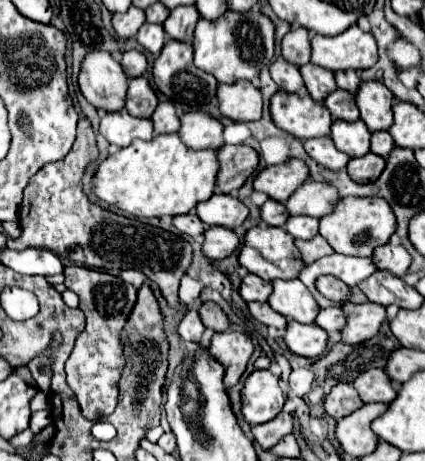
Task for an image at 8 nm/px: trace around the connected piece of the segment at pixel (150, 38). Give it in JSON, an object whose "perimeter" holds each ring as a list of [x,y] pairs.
{"perimeter":[[[144,23],[144,25],[140,27],[136,39],[138,39],[138,43],[140,43],[144,49],[148,49],[148,51],[154,53],[154,55],[158,55],[158,53],[162,51],[162,47],[166,45],[168,35],[166,35],[166,31],[164,31],[162,25],[158,25],[158,23]]]}

